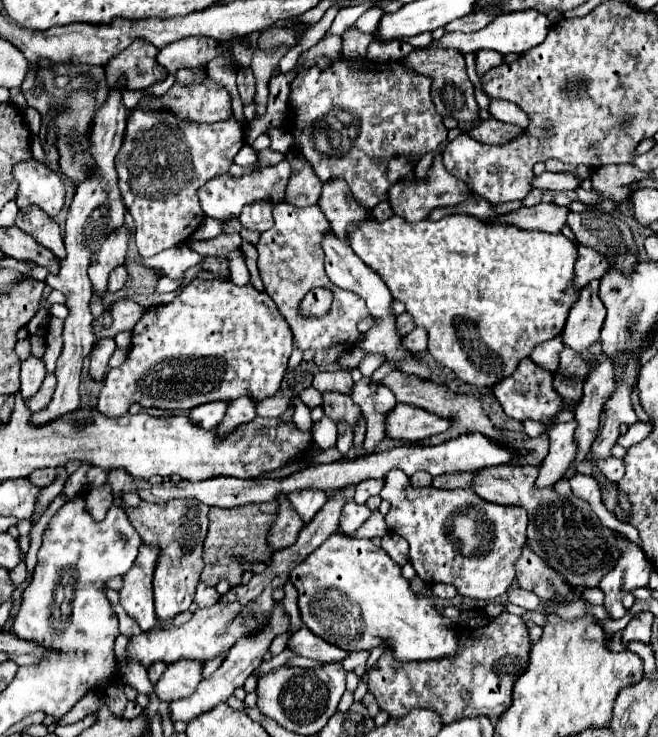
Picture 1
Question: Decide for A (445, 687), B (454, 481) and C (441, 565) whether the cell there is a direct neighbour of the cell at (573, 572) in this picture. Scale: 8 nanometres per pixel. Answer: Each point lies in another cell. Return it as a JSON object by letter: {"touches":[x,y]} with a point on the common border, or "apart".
{"A":"apart","B":{"touches":[473,481]},"C":{"touches":[506,505]}}

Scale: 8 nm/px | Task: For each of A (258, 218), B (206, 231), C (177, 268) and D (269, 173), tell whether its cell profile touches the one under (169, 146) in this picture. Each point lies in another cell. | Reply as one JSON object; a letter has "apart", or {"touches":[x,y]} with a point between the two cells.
{"A":"apart","B":{"touches":[195,230]},"C":{"touches":[162,250]},"D":{"touches":[201,186]}}

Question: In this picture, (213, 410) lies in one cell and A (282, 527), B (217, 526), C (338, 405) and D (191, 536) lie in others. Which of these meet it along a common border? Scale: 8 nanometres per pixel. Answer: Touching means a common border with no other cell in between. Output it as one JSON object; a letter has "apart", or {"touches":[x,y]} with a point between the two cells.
{"A":"apart","B":"apart","C":"apart","D":"apart"}

